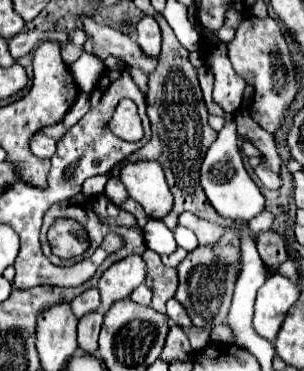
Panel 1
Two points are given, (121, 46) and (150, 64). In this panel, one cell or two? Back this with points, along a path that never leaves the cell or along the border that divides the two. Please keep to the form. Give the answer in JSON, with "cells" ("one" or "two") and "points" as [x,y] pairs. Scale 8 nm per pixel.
{"cells":"one","points":[[136,54]]}

